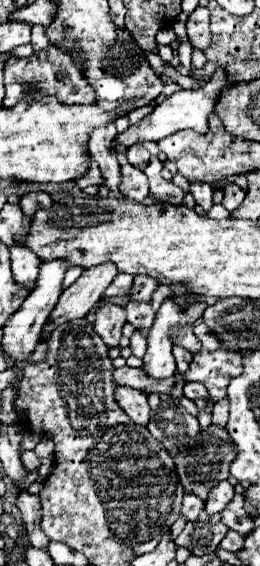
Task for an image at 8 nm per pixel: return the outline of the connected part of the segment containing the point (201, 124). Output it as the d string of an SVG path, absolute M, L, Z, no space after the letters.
M220 68L220 70L216 70L216 74L204 86L200 86L196 90L178 90L172 96L164 98L162 102L156 104L156 108L154 108L154 112L150 116L142 118L138 124L132 124L126 132L118 134L116 142L126 146L126 148L130 148L130 146L134 146L138 142L158 142L158 140L162 140L162 138L166 138L166 136L170 136L174 132L186 130L186 128L192 128L192 130L196 130L200 134L206 134L208 116L214 112L214 106L218 102L220 90L224 86L230 86L224 76L226 76L226 72Z

